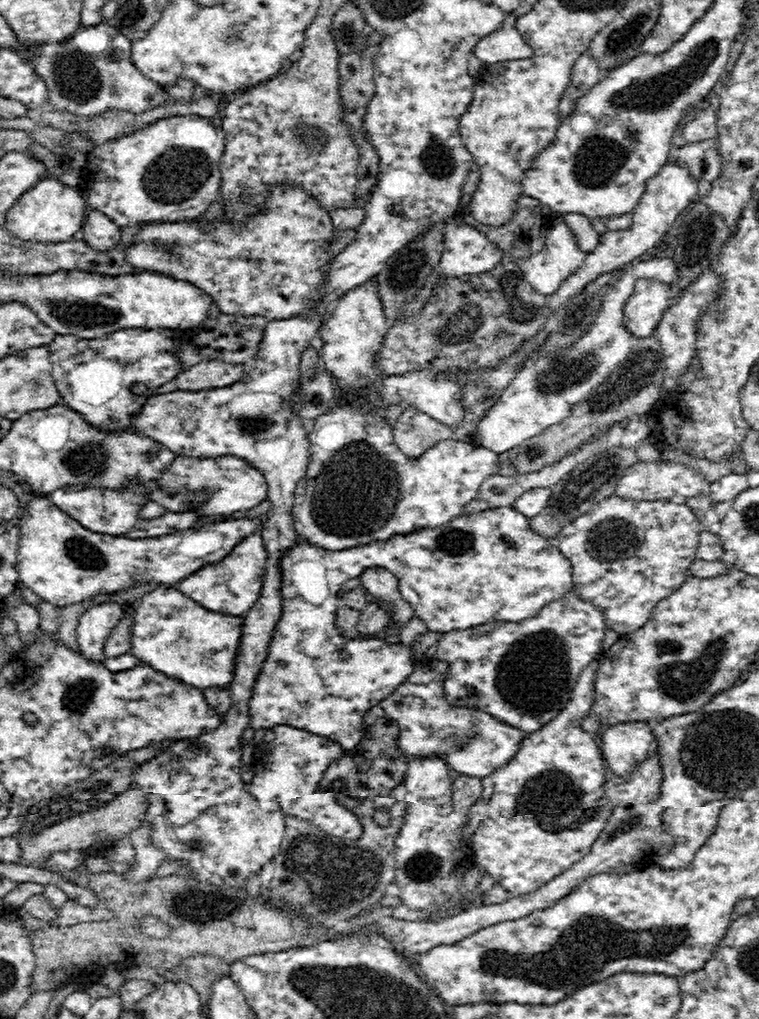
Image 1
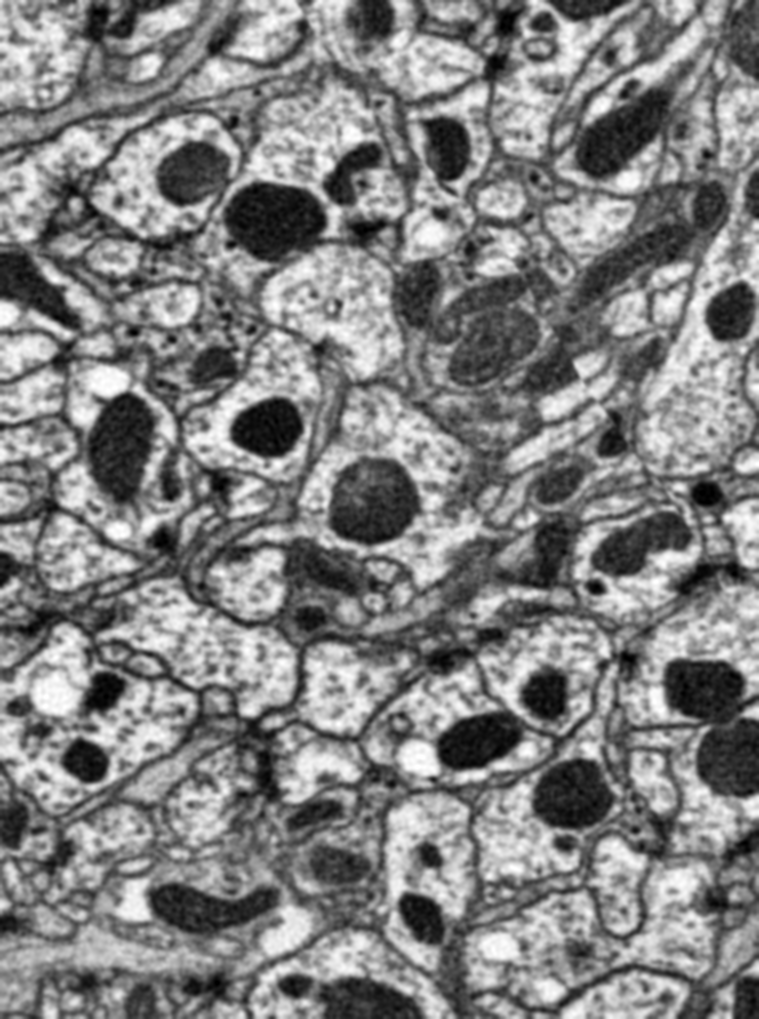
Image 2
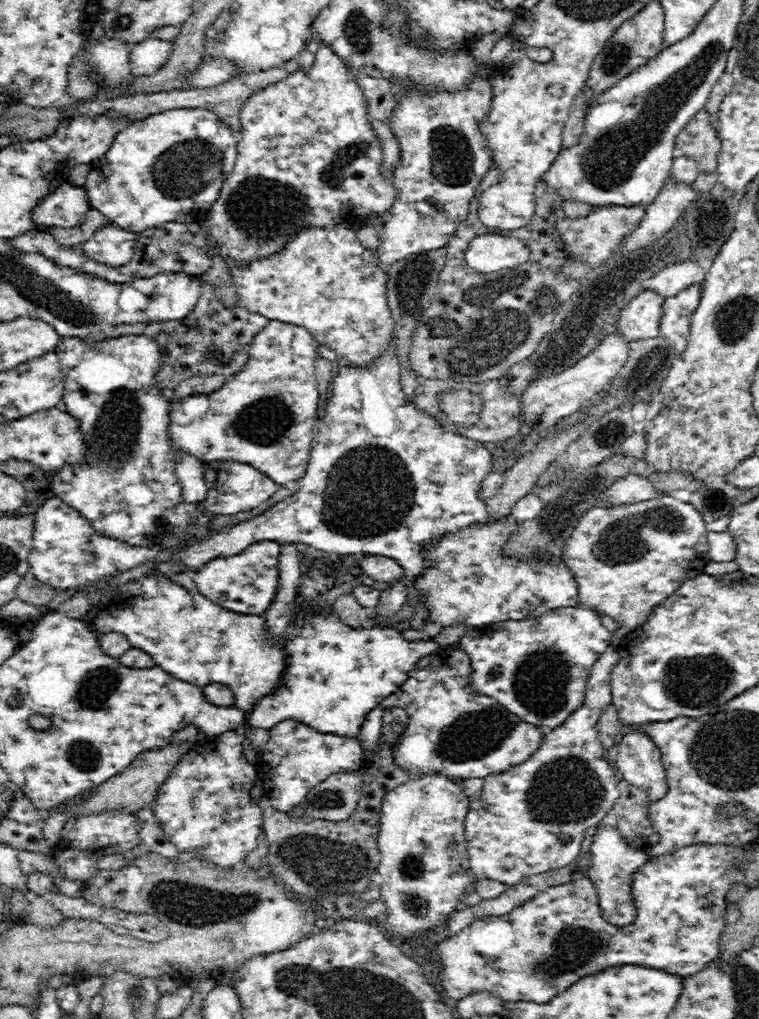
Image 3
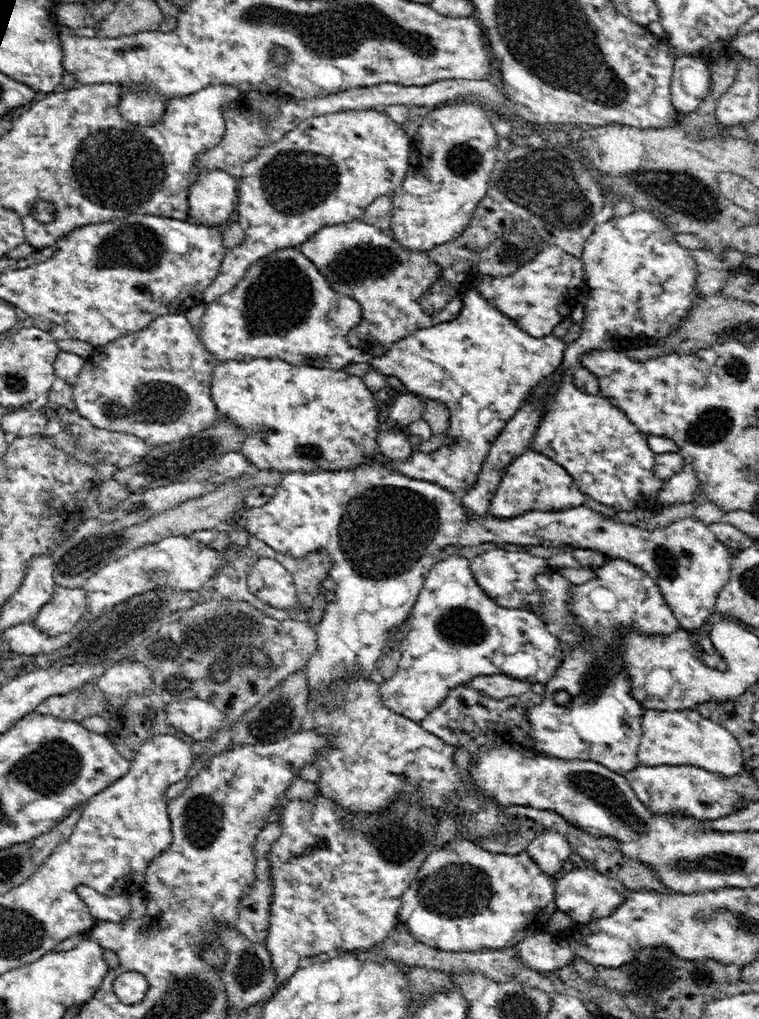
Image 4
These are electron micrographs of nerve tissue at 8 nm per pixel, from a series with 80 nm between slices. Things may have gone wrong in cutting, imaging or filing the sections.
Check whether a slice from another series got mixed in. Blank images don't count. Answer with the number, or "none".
none

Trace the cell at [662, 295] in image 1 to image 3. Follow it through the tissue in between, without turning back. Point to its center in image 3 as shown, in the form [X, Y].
[640, 320]

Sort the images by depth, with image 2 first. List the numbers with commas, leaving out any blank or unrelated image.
2, 3, 4, 1

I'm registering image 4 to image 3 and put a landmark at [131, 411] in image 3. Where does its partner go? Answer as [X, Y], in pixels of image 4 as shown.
[584, 682]

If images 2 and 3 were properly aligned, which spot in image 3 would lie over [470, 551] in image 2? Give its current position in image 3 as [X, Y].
[465, 544]

